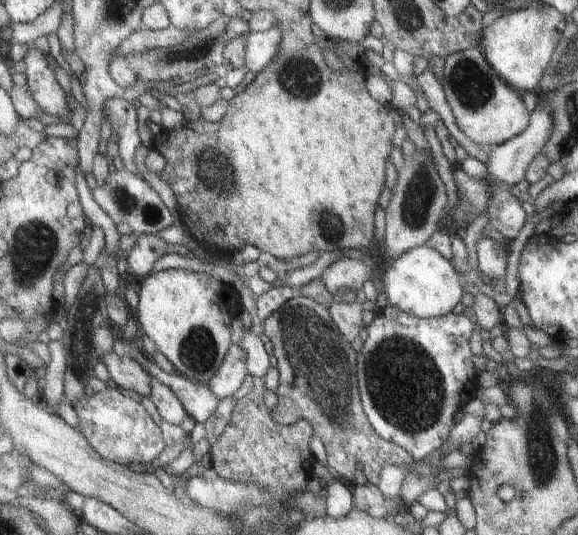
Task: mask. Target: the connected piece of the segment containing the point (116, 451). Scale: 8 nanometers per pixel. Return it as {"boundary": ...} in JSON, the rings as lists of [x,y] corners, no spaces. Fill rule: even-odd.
{"boundary":[[[108,387],[97,394],[86,394],[72,407],[79,417],[81,432],[91,446],[104,459],[116,465],[129,467],[130,464],[155,464],[167,446],[160,424],[146,410],[146,406],[126,398],[119,389]]]}

